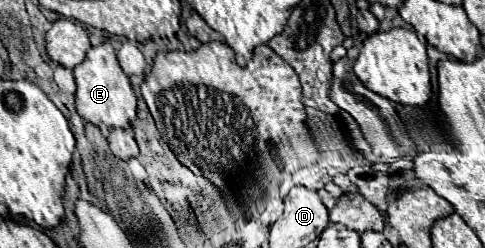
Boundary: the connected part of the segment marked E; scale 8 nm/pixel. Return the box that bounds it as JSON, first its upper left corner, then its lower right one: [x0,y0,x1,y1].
[74,42,136,128]

